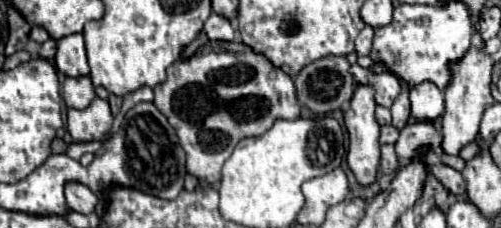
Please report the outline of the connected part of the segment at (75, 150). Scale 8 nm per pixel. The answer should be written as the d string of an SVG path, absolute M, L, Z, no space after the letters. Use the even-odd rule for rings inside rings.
M99 141L89 143L73 143L68 147L66 154L74 160L80 160L84 153L96 154L96 151L99 151L102 144L103 142Z

